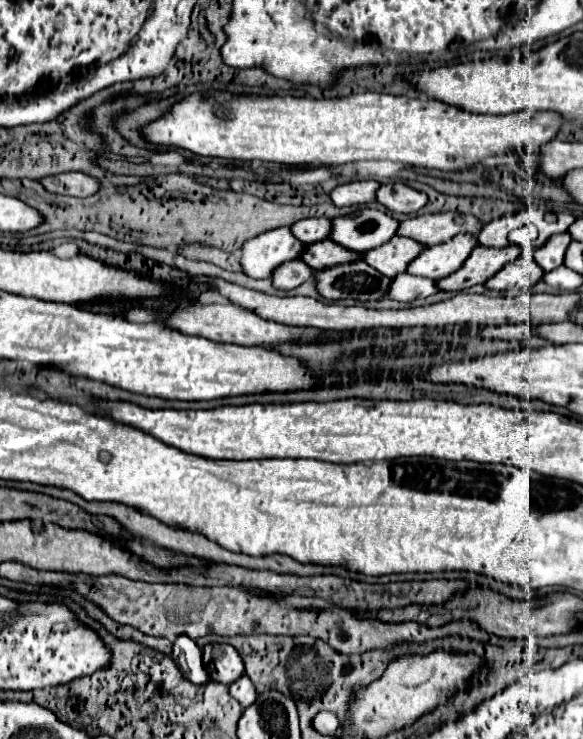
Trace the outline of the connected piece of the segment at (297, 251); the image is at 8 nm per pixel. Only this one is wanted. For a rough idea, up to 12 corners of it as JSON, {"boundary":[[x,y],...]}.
{"boundary":[[290,228],[264,232],[242,246],[252,278],[270,278],[300,260],[306,244]]}

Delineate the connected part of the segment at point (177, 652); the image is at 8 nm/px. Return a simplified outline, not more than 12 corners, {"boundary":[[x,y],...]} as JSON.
{"boundary":[[186,636],[172,644],[172,658],[194,684],[210,680],[202,650]]}

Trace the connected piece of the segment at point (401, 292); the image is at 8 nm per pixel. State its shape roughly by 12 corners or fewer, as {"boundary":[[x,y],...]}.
{"boundary":[[404,272],[388,296],[400,302],[428,298],[440,290],[430,278]]}

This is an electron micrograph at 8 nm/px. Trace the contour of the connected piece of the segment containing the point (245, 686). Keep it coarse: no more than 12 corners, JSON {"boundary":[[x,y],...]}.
{"boundary":[[240,676],[228,686],[230,694],[250,706],[256,698],[254,684],[248,676]]}

